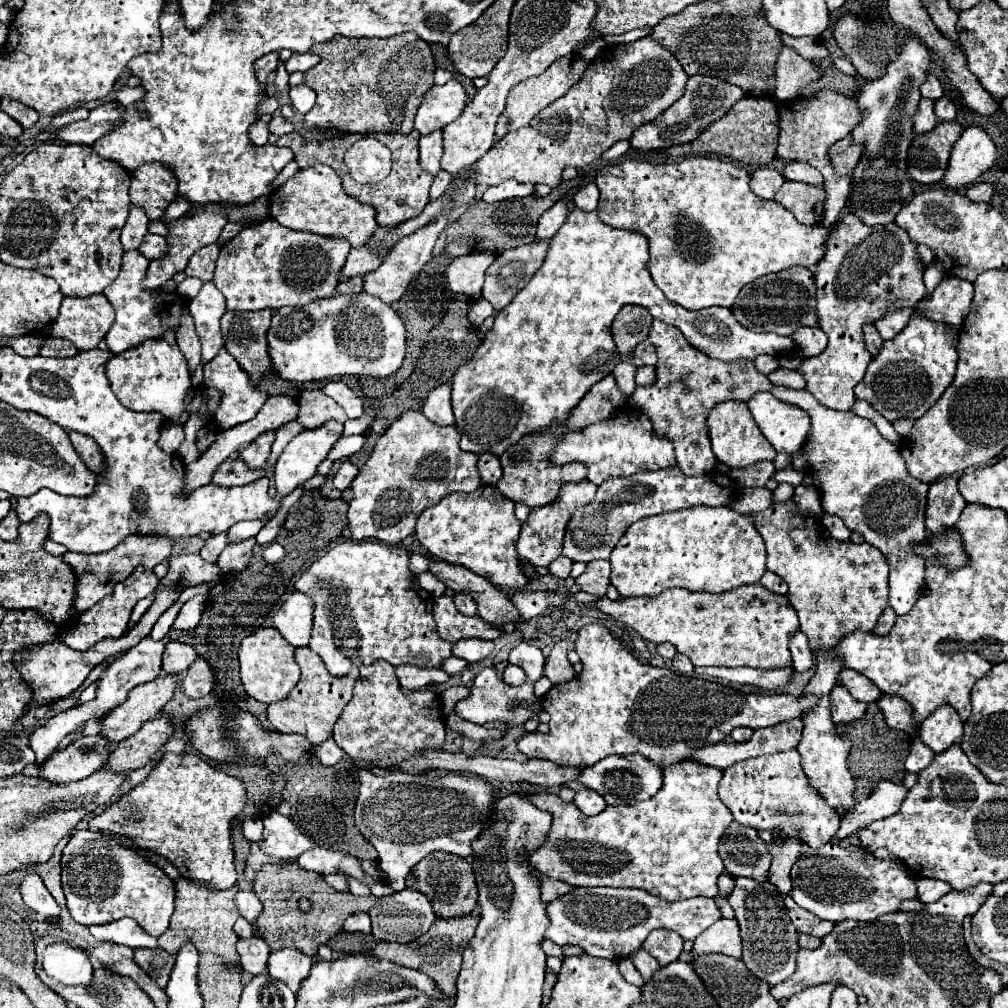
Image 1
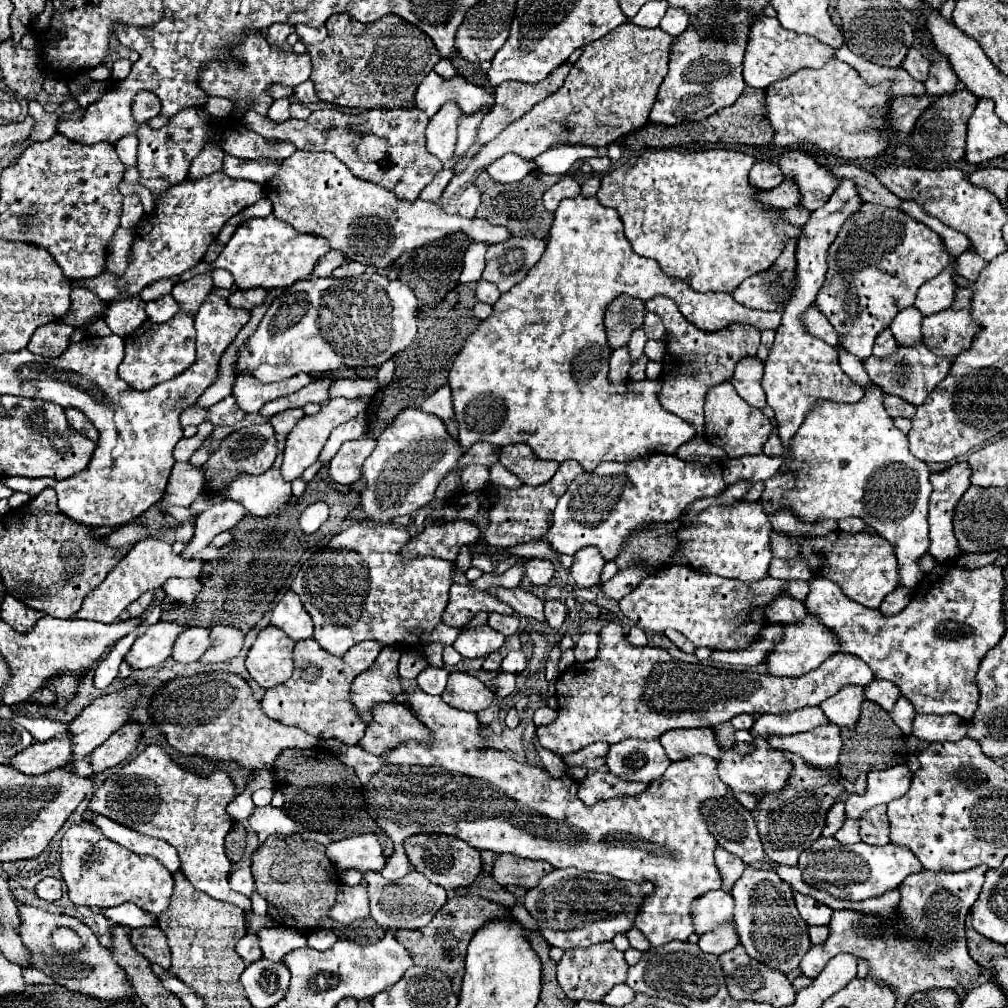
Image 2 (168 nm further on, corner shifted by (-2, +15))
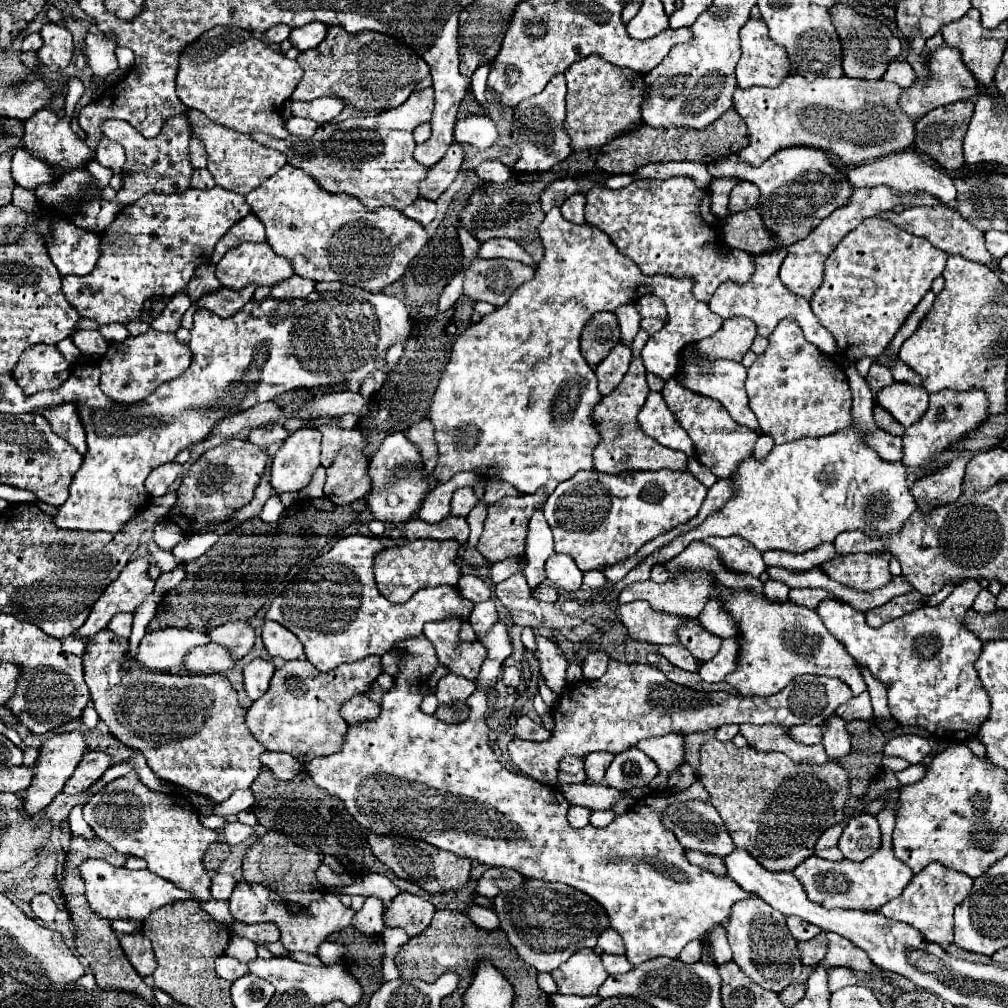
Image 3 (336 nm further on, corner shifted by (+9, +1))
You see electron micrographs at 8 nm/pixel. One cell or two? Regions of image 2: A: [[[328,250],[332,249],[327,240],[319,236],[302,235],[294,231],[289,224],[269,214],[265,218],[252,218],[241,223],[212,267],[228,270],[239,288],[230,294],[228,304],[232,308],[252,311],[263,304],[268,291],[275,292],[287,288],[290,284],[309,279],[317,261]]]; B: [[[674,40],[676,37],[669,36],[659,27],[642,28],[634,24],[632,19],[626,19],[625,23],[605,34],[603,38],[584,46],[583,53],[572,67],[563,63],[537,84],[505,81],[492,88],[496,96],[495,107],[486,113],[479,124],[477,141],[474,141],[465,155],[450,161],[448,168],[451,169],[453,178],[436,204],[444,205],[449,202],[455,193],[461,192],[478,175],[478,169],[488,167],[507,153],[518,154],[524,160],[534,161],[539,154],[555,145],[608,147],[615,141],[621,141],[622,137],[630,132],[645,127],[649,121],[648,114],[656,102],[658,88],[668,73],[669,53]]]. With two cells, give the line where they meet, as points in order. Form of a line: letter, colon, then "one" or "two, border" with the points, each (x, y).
A: two, border (239, 289), (260, 286), (267, 291)
B: two, border (570, 67), (562, 85), (556, 91), (509, 123), (474, 156), (462, 172), (453, 175)

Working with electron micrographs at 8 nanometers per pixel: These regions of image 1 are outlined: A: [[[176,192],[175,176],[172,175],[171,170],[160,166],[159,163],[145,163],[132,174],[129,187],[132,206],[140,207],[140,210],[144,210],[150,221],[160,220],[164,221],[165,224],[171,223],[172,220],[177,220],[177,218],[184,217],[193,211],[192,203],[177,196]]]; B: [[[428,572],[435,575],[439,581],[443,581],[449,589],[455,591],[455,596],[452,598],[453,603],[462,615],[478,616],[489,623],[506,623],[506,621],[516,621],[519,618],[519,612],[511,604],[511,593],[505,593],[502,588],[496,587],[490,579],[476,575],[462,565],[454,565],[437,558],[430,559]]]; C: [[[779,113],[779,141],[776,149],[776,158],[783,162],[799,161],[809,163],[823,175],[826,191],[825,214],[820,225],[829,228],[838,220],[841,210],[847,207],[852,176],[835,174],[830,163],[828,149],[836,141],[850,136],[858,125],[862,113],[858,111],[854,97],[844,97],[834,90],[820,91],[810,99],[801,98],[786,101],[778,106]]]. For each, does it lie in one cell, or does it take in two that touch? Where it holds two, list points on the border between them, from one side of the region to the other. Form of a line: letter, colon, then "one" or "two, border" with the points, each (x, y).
A: two, border (178, 196), (162, 212), (160, 220)
B: two, border (455, 593), (466, 592), (474, 600), (478, 615)
C: one

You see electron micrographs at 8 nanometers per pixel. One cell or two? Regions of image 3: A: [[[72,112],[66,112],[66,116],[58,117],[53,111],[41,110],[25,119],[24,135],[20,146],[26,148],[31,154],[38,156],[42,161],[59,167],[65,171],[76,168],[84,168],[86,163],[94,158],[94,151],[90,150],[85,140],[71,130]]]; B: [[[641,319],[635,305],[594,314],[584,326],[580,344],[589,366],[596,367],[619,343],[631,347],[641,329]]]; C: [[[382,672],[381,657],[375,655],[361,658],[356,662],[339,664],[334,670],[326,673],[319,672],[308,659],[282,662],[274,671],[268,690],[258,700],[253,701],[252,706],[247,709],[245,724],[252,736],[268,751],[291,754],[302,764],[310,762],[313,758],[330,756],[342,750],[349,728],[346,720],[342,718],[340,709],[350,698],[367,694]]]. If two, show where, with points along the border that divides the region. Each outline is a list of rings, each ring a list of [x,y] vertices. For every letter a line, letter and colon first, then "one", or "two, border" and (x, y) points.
A: one
B: two, border (615, 311), (619, 327), (621, 342)
C: one

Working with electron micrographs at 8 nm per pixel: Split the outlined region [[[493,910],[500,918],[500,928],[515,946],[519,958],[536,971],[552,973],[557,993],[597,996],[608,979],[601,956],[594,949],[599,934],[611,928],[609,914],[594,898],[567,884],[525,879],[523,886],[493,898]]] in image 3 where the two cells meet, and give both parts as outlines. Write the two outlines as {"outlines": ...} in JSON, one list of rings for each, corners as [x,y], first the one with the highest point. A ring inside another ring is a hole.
{"outlines":[[[[525,879],[523,886],[498,894],[493,898],[493,910],[500,918],[500,928],[515,946],[519,958],[536,971],[552,973],[572,954],[582,949],[594,949],[599,934],[611,928],[609,914],[594,898],[567,884]]],[[[592,949],[578,950],[552,972],[558,994],[584,997],[597,996],[608,976],[601,956]]]]}

